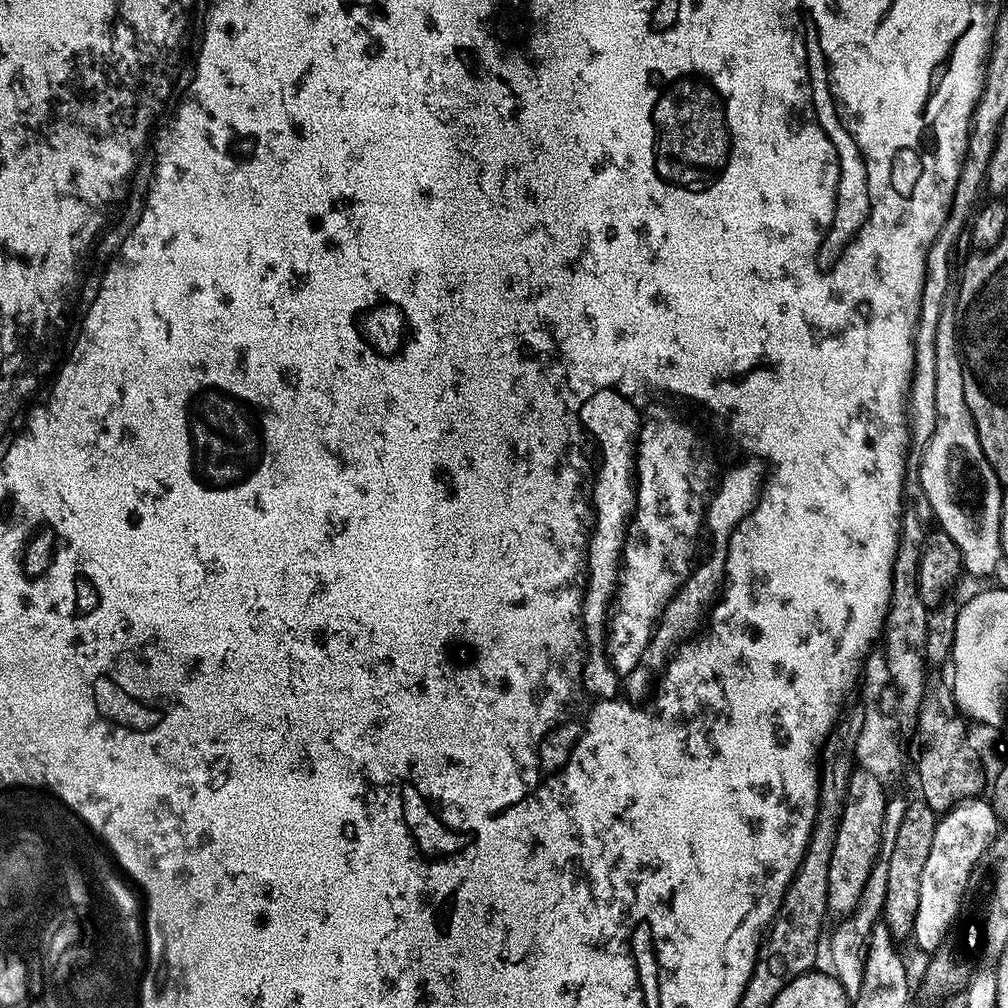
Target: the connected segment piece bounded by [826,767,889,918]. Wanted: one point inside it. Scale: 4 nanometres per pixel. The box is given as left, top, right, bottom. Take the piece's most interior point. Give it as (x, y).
(858, 844)

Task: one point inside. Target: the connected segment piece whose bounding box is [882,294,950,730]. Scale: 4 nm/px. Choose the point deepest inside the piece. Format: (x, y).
(904, 641)

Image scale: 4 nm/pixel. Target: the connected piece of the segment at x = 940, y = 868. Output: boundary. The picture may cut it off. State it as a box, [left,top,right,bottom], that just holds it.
[912,798,998,954]

